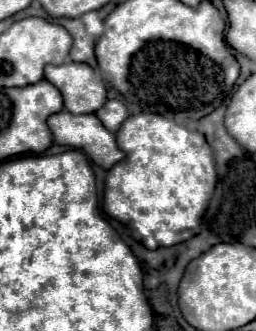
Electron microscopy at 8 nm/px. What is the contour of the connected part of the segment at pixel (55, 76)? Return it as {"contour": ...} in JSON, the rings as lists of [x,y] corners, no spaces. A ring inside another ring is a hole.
{"contour":[[[87,63],[47,65],[45,79],[61,91],[65,109],[71,113],[95,113],[107,99],[105,83]]]}

